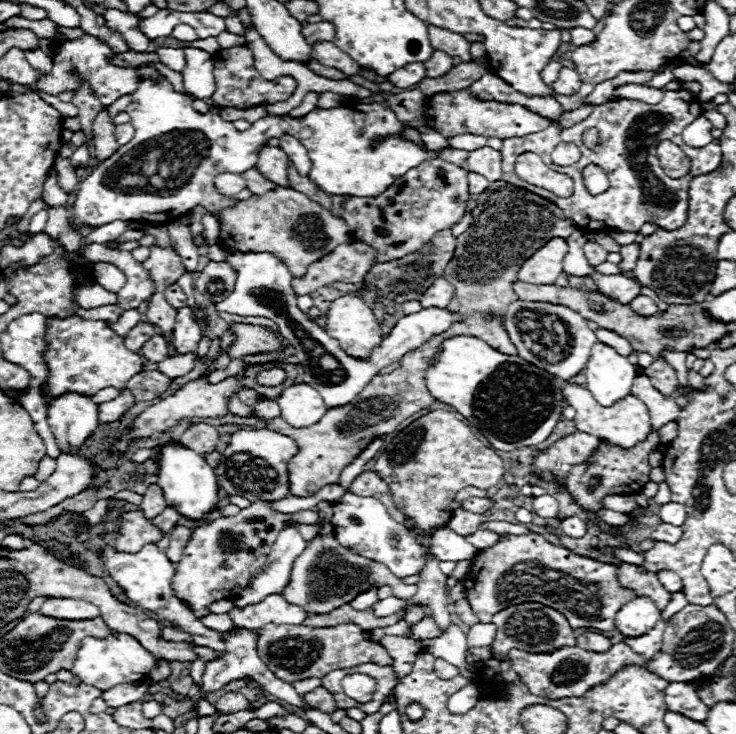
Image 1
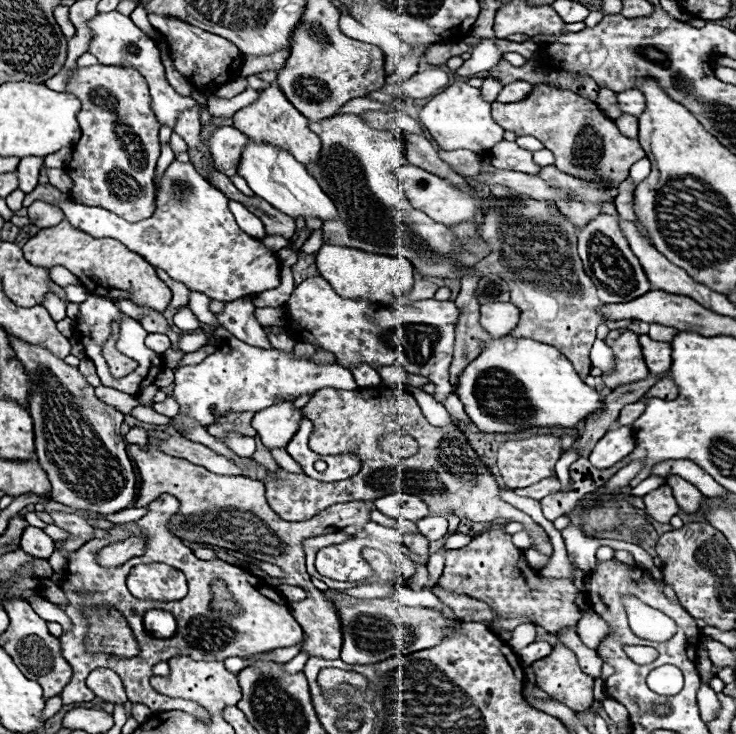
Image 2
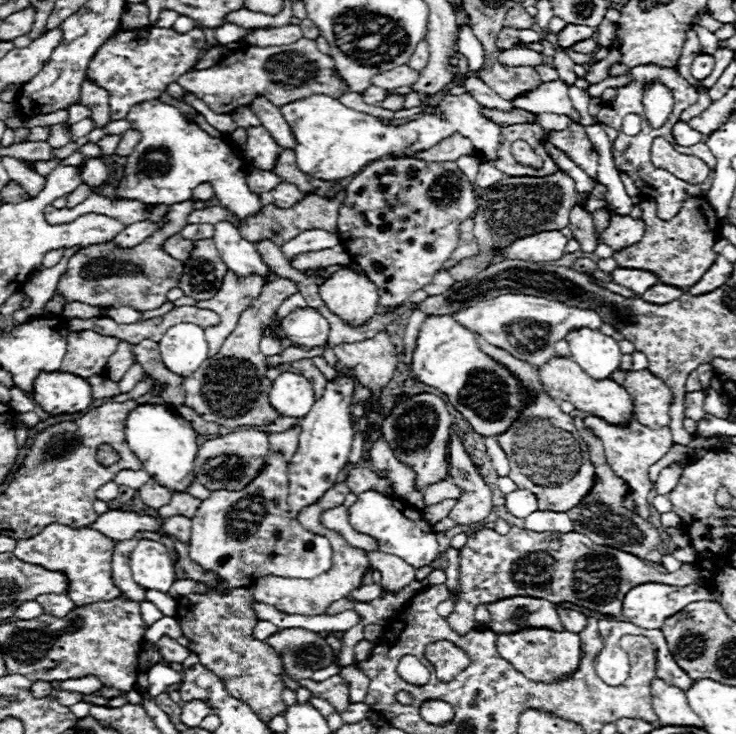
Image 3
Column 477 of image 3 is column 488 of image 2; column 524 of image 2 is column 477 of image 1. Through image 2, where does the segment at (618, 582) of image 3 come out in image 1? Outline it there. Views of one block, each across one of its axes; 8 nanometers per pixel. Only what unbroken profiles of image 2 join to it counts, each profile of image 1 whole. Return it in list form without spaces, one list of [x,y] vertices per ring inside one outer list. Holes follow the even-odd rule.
[[[530,532],[522,536],[506,536],[492,548],[480,550],[478,558],[472,560],[472,570],[466,574],[466,600],[472,606],[472,612],[480,622],[490,622],[492,616],[508,606],[522,602],[540,602],[544,606],[556,608],[566,616],[572,628],[596,628],[600,632],[612,632],[616,628],[616,612],[628,602],[634,600],[632,590],[624,590],[616,578],[616,564],[602,564],[584,556],[568,552],[564,546],[554,546],[544,540],[544,536]],[[518,564],[530,564],[534,570],[558,570],[568,576],[568,584],[536,584],[538,574],[520,574],[516,582],[506,582],[506,572]]]

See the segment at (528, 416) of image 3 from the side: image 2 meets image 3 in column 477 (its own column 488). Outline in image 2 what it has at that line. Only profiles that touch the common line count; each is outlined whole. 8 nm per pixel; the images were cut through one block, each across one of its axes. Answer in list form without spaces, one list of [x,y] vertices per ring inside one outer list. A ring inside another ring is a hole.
[[[476,276],[462,278],[462,288],[458,298],[460,316],[456,320],[456,342],[454,342],[454,360],[450,366],[452,384],[456,386],[458,372],[462,372],[474,358],[480,356],[480,346],[490,340],[490,334],[480,326],[480,304],[474,296],[474,288],[478,284]]]

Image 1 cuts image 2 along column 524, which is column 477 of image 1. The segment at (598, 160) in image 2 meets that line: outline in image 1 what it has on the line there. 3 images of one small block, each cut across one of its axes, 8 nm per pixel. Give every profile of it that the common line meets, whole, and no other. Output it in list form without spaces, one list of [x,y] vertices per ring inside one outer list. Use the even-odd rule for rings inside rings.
[[[456,90],[456,92],[442,92],[436,96],[426,98],[424,102],[424,122],[440,132],[444,138],[452,138],[458,134],[478,134],[486,138],[514,138],[514,136],[526,136],[532,132],[540,132],[548,128],[552,122],[534,114],[532,110],[520,106],[520,104],[506,104],[506,102],[490,102],[474,98],[468,90]]]

